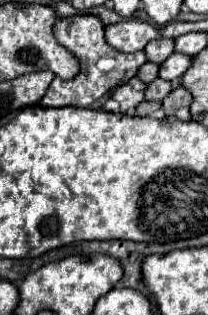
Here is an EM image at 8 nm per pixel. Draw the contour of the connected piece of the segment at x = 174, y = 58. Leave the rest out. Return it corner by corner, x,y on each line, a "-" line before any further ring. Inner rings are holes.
172,54
164,60
164,64
160,64
160,72
158,76
162,80
170,80
170,82
176,82
190,66
190,56
184,56
184,54

